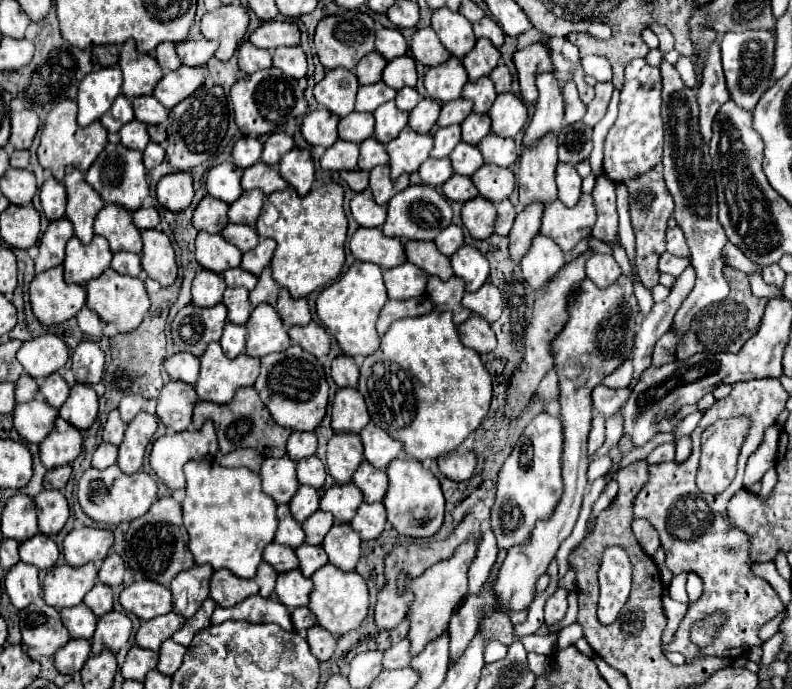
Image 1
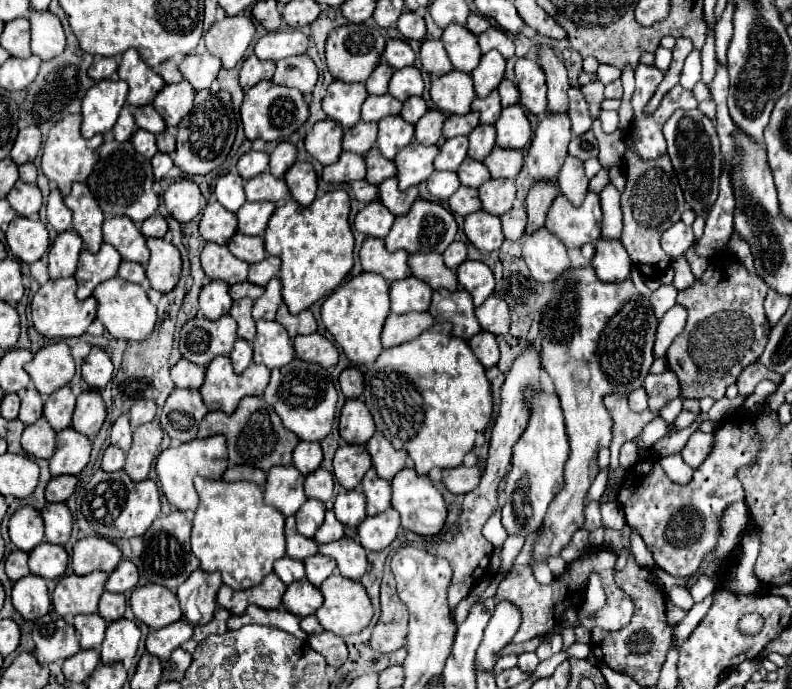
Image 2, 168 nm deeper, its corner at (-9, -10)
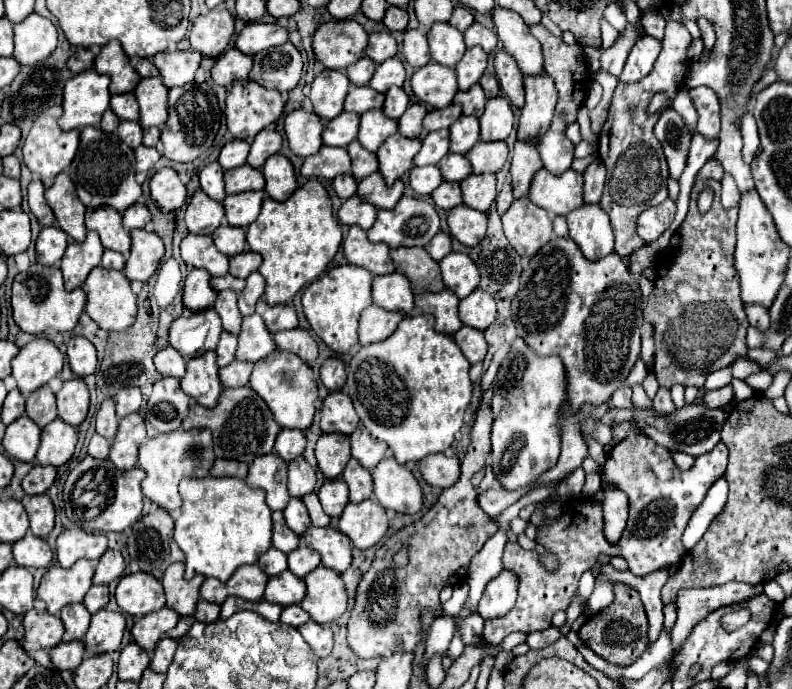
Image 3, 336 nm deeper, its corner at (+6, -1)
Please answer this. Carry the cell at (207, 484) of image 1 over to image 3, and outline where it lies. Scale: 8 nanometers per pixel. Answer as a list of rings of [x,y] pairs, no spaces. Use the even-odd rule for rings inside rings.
[[[184,478],[180,482],[182,496],[182,514],[176,520],[174,540],[180,550],[186,554],[186,578],[196,574],[218,578],[226,582],[234,570],[242,564],[256,564],[260,554],[264,554],[272,546],[272,510],[266,504],[264,490],[250,488],[242,478]]]

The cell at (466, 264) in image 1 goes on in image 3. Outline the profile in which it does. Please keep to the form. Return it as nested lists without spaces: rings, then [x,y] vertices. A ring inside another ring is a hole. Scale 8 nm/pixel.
[[[450,252],[440,260],[440,270],[442,270],[444,284],[450,290],[454,290],[460,300],[478,288],[480,272],[472,262],[472,258],[466,254]]]

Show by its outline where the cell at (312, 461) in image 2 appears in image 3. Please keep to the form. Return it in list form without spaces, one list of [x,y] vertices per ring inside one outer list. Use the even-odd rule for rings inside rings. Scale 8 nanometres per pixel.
[[[280,430],[276,438],[276,452],[286,462],[292,462],[294,458],[302,456],[306,446],[306,438],[300,430]]]

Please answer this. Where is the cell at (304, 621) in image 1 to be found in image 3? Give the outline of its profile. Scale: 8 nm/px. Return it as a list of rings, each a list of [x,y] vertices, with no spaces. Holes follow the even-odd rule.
[[[286,606],[286,608],[282,610],[282,616],[280,616],[280,622],[290,624],[290,626],[294,626],[294,628],[298,628],[300,624],[304,624],[304,622],[308,622],[308,620],[310,620],[310,616],[308,616],[300,606]]]

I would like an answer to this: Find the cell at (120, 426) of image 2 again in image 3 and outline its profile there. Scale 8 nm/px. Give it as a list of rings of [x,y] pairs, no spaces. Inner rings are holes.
[[[108,398],[102,402],[100,410],[96,412],[96,432],[100,436],[104,436],[108,442],[114,440],[116,436],[116,430],[118,430],[118,416],[114,412],[114,400]]]

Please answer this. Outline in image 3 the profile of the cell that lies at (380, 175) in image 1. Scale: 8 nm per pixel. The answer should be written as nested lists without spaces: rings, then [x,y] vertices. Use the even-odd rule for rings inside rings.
[[[380,172],[358,182],[358,196],[376,208],[388,208],[388,210],[394,208],[402,196],[402,190],[404,190],[402,180],[396,180],[392,186],[388,186]]]

